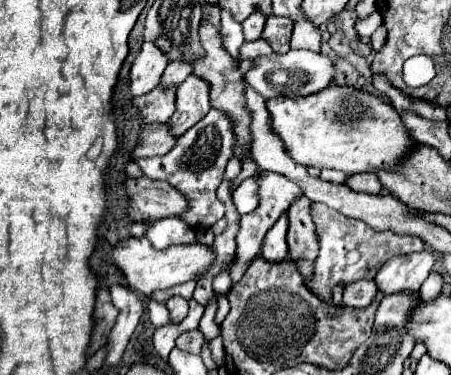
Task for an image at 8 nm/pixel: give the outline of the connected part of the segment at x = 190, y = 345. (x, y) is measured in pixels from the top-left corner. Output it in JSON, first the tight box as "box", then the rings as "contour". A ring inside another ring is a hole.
{"box":[175,330,203,354],"contour":[[[191,330],[191,332],[183,332],[177,340],[175,340],[175,346],[183,352],[189,352],[189,354],[201,354],[201,348],[203,348],[203,334],[199,330]]]}

